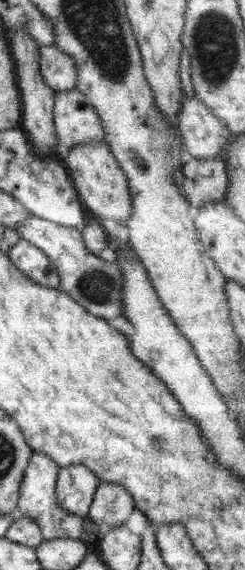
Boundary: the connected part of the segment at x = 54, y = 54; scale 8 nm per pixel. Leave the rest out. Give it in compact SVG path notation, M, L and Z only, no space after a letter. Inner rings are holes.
M41 46L39 57L39 69L43 81L52 90L67 91L75 88L77 68L71 56L56 46Z

